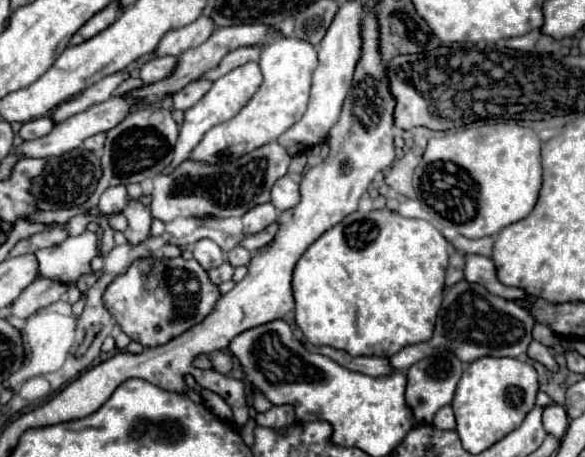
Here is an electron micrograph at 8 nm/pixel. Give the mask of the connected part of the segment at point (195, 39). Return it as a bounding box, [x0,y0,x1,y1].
[151,16,215,56]

